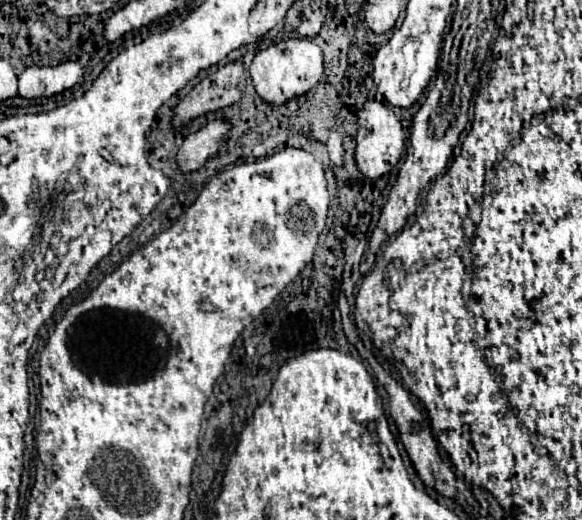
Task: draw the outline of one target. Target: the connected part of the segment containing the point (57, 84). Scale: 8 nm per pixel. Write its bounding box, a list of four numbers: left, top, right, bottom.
[18,60,82,98]

